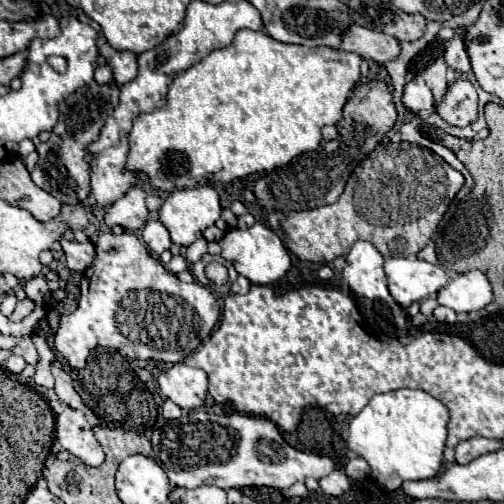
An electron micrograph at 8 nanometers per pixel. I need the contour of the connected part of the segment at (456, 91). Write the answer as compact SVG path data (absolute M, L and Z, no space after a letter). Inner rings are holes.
M456 81L444 95L444 99L436 105L436 111L450 125L464 127L476 119L478 95L470 81Z

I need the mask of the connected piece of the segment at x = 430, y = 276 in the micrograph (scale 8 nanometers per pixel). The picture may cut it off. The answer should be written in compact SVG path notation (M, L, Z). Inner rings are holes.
M418 257L386 259L384 271L392 297L404 309L410 307L410 303L414 301L422 301L432 293L438 293L448 283L448 275L444 269Z

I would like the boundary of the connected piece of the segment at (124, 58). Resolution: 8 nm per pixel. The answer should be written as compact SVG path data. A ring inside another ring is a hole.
M116 51L108 59L108 67L112 69L112 81L116 85L128 83L138 73L138 69L136 69L136 55L130 53L130 51Z

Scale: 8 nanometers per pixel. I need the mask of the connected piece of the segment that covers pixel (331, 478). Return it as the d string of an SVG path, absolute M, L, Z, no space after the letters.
M334 471L326 477L322 477L318 483L326 495L334 495L334 497L340 497L342 493L350 491L350 479L342 471Z

